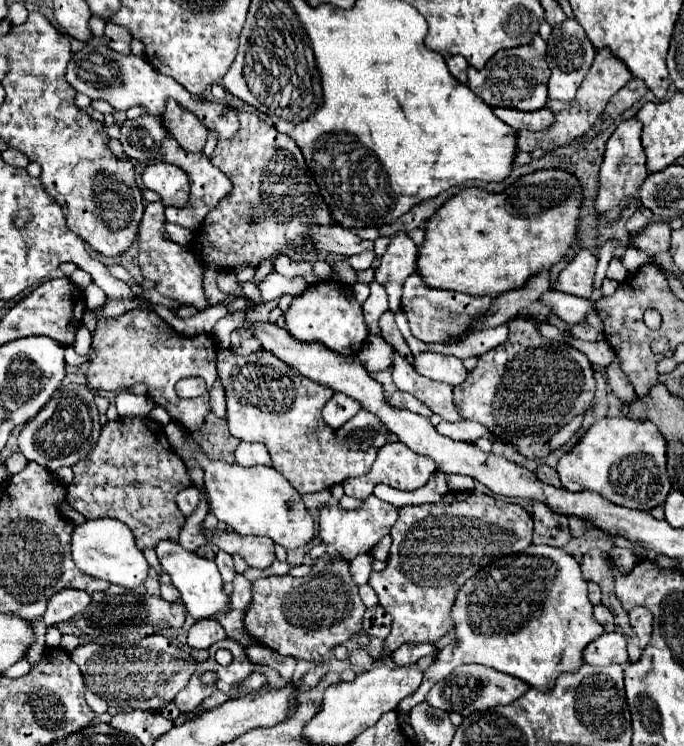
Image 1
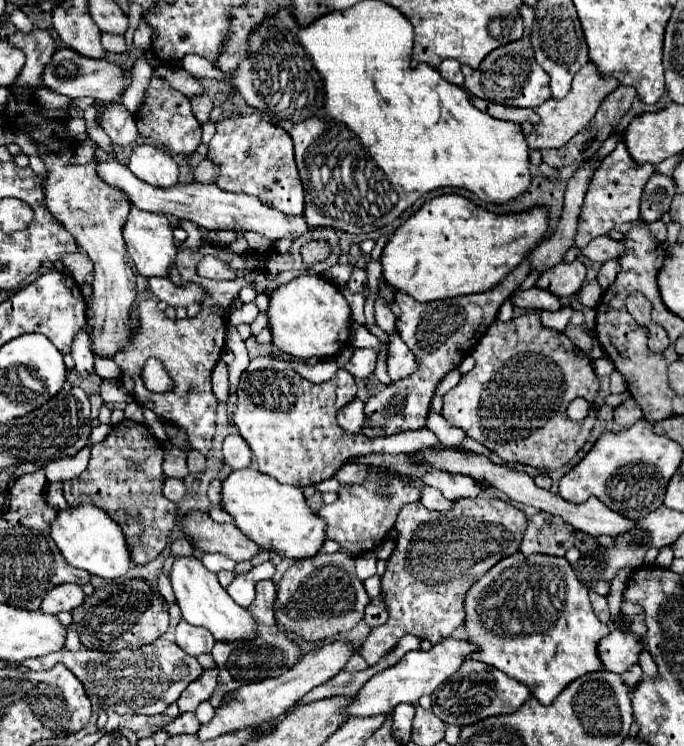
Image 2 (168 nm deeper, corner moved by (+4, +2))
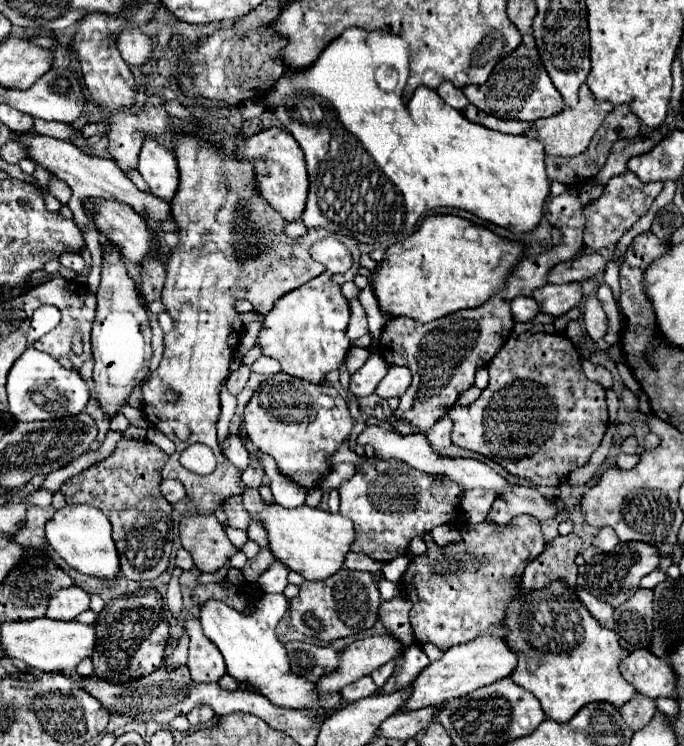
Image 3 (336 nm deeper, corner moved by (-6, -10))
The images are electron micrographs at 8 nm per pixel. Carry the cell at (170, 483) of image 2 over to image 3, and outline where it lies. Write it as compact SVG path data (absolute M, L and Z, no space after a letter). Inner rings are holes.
M162 480L160 490L162 490L164 498L170 504L176 504L176 502L180 502L180 500L186 498L186 490L184 490L184 486L178 480Z

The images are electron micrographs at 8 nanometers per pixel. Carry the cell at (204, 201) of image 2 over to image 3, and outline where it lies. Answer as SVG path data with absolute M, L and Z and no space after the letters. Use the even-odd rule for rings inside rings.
M30 134L26 138L26 144L28 144L28 156L46 166L48 170L52 170L60 180L64 180L70 188L72 188L72 195L68 201L68 207L74 212L74 222L82 224L85 230L82 232L86 247L91 253L92 266L90 273L87 277L85 284L88 291L96 294L100 283L102 257L100 250L100 236L94 230L90 220L83 209L83 200L88 196L98 196L98 198L108 198L108 200L116 200L116 202L122 202L122 204L128 204L132 206L140 216L144 216L146 220L156 220L156 222L166 222L168 218L172 218L172 208L170 208L170 202L162 200L162 198L156 198L152 196L150 192L142 192L138 190L126 176L124 172L120 170L120 166L116 166L114 160L106 160L106 158L96 158L96 156L88 156L88 154L82 154L72 142L62 142L62 140L56 140L56 138L50 138L50 136L40 136L40 134Z

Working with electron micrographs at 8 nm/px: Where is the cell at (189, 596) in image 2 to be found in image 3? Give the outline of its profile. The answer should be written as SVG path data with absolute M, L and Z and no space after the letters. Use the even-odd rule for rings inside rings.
M268 594L256 602L254 616L244 616L238 610L232 610L220 600L206 600L200 606L200 624L204 636L210 638L226 660L228 674L238 682L248 682L256 688L256 692L264 694L272 704L282 708L310 708L310 710L332 710L338 708L340 694L322 696L322 700L314 692L314 684L296 678L296 674L288 668L288 656L284 652L284 644L276 638L276 624L286 612L286 596L284 594Z

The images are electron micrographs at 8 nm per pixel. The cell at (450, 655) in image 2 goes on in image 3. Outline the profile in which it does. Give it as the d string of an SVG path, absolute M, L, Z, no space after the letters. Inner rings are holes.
M478 636L472 642L452 646L444 652L444 660L430 662L424 672L418 674L418 678L410 684L410 698L404 702L400 712L412 712L426 706L440 706L446 700L466 696L468 692L492 684L500 678L510 676L510 672L516 666L516 654L504 644L504 638L494 636Z

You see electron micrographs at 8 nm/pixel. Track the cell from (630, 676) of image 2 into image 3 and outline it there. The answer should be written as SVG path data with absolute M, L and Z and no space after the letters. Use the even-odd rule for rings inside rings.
M636 694L632 700L628 700L622 708L620 708L626 724L630 728L636 730L642 730L644 726L650 724L650 720L654 718L656 714L656 702L644 694Z

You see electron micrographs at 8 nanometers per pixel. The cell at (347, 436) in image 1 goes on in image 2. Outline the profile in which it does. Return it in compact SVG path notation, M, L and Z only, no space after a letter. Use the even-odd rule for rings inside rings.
M524 258L500 284L496 284L492 290L486 290L482 294L468 294L468 296L420 304L412 300L408 294L396 292L394 300L402 310L402 314L396 318L396 332L416 356L418 368L410 376L392 382L388 388L382 388L366 402L364 414L368 418L368 426L362 430L362 434L372 438L372 436L392 436L398 432L422 428L430 414L430 400L440 380L450 370L458 368L464 356L468 356L474 350L478 340L484 336L486 328L496 320L502 302L508 300L514 290L518 290L518 286L530 274L530 268L532 268L530 260Z

